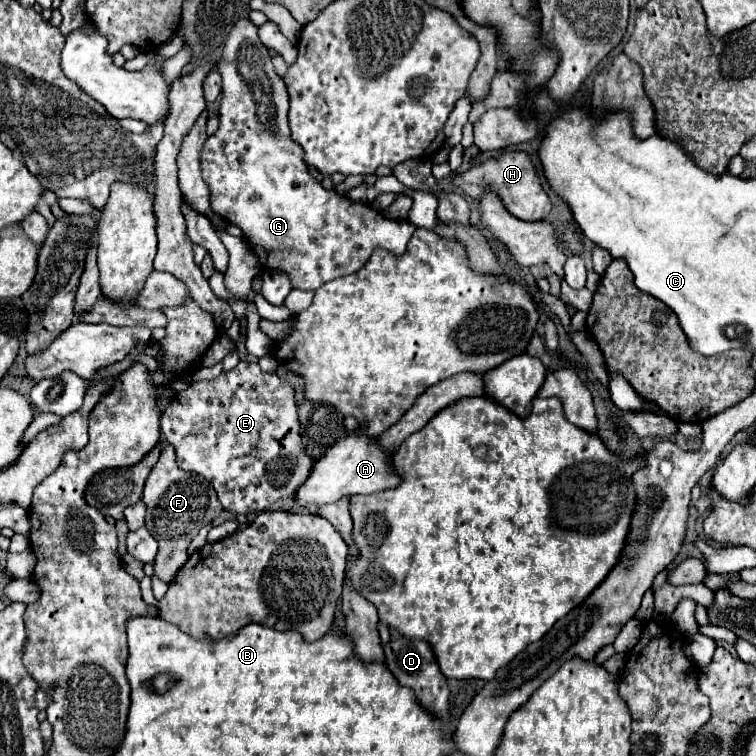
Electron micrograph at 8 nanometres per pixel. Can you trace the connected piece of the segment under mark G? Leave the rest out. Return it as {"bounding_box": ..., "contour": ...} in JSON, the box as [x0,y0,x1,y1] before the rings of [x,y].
{"bounding_box":[200,18,416,290],"contour":[[[236,18],[216,70],[222,76],[222,100],[218,112],[220,128],[200,150],[202,178],[210,190],[212,210],[244,232],[244,240],[264,270],[280,270],[288,274],[292,278],[292,288],[316,290],[324,282],[360,270],[378,248],[388,250],[394,256],[404,254],[416,226],[408,220],[388,218],[366,202],[356,204],[350,198],[340,196],[336,190],[326,190],[310,174],[304,162],[304,152],[290,136],[288,90],[284,80],[274,72],[268,48],[258,38],[258,26],[248,18]]]}

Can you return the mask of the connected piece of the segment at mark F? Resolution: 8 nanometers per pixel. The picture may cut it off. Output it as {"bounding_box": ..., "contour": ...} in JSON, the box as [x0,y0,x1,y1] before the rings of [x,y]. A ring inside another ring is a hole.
{"bounding_box":[142,446,222,582],"contour":[[[172,446],[162,448],[160,460],[152,468],[150,476],[146,478],[146,488],[144,488],[142,500],[146,504],[146,528],[158,540],[158,544],[160,544],[158,550],[162,550],[160,554],[166,554],[166,556],[156,558],[154,572],[162,580],[170,582],[176,576],[176,572],[186,564],[186,560],[188,560],[186,550],[188,550],[188,544],[192,542],[192,538],[198,534],[198,530],[206,522],[212,522],[220,516],[222,506],[218,502],[216,490],[210,486],[210,482],[206,478],[200,478],[194,472],[184,472],[178,468]]]}

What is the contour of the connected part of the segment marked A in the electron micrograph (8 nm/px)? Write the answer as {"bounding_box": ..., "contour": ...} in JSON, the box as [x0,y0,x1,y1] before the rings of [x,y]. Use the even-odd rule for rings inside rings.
{"bounding_box":[296,430,400,506],"contour":[[[358,430],[356,434],[348,434],[346,438],[342,438],[342,442],[336,442],[328,450],[328,454],[324,454],[316,462],[312,474],[296,492],[296,500],[300,506],[318,506],[318,504],[336,502],[342,496],[372,494],[378,490],[394,488],[394,486],[398,486],[400,478],[390,470],[390,464],[388,464],[390,458],[392,458],[392,454],[380,450],[376,446],[374,438],[366,436],[362,430]]]}

